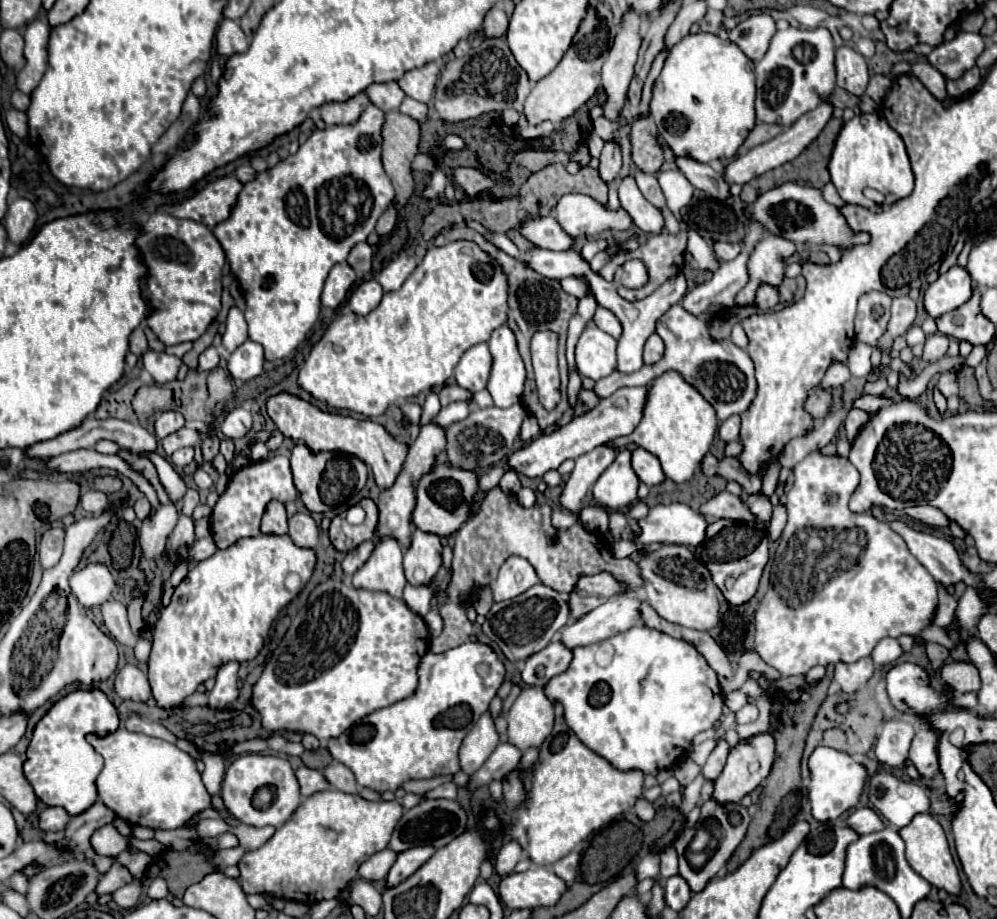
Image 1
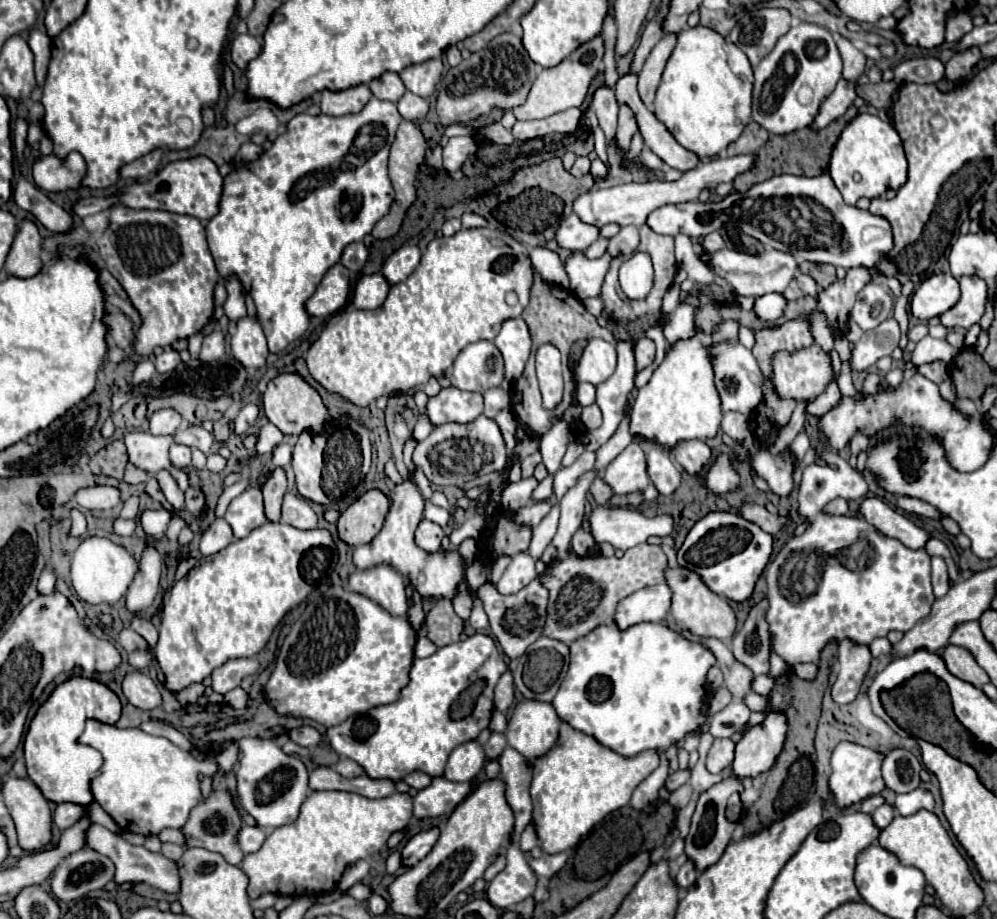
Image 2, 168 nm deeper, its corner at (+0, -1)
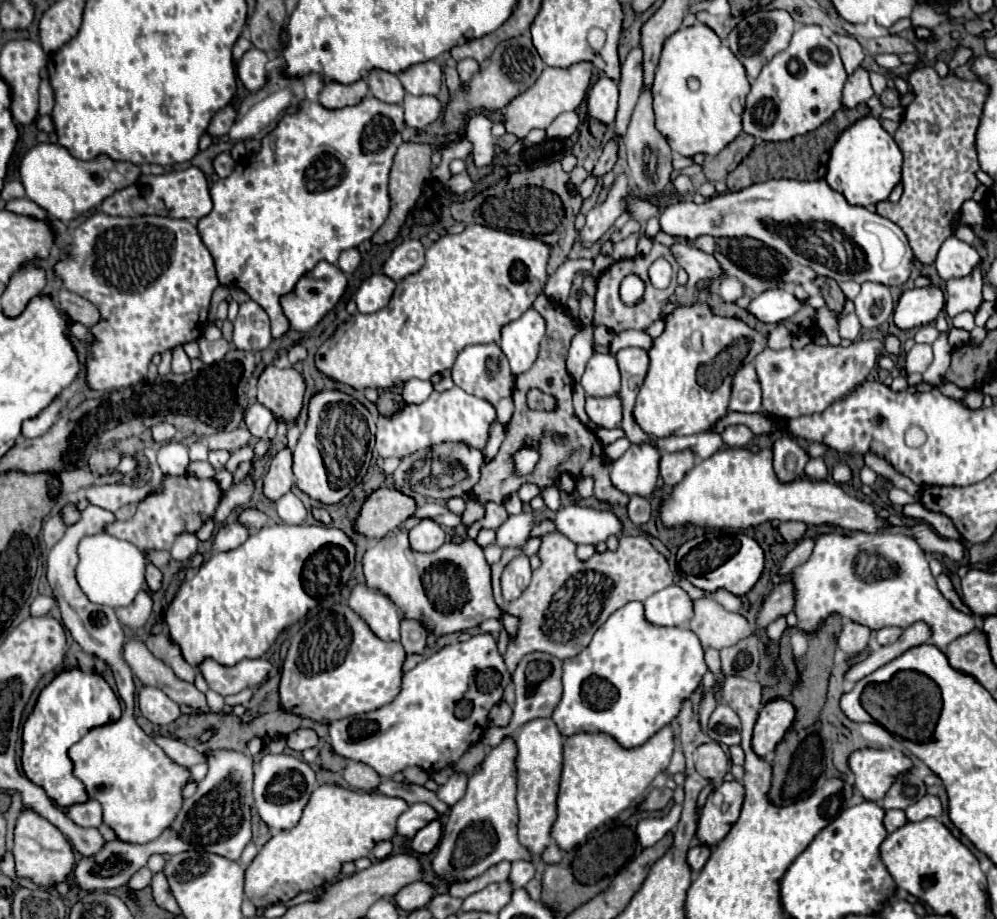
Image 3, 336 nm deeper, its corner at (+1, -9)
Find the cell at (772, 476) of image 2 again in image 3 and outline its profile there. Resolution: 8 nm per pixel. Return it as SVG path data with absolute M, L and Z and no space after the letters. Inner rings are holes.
M788 436L776 438L776 442L772 444L772 452L774 452L774 470L778 478L784 482L798 478L804 472L806 462L810 460L808 452L794 438ZM788 460L794 462L792 468L788 468Z

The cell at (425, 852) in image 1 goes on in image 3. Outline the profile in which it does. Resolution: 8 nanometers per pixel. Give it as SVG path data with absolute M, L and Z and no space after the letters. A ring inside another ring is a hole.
M436 818L430 824L426 824L422 830L416 832L416 836L412 838L412 850L416 854L428 854L432 852L442 836L442 822Z

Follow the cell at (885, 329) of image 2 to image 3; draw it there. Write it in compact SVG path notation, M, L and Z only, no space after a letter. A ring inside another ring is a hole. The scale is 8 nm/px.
M856 340L850 346L818 346L806 344L804 348L766 348L756 360L758 380L762 384L762 408L768 414L798 418L804 414L822 412L832 402L844 398L858 384L866 380L874 368L878 356L882 354L882 340Z

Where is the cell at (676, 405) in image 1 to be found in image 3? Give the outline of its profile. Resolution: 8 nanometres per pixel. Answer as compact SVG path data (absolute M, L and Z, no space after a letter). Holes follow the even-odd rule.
M698 288L692 302L676 306L674 312L666 316L664 332L652 340L652 348L648 350L650 366L634 408L634 418L638 416L638 426L648 436L660 438L672 434L688 436L708 432L714 422L728 412L734 372L742 364L752 362L766 348L764 334L756 332L742 320L716 316L702 298L702 292L706 290ZM738 342L746 344L746 350L742 350L742 354L736 352ZM730 346L732 352L726 352ZM720 354L730 354L724 356L724 382L706 382L706 376L710 374L700 372L700 368L714 364Z

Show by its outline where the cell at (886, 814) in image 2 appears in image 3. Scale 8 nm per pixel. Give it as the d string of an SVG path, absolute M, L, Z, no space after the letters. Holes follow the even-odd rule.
M886 810L886 816L884 816L884 826L888 832L894 832L898 828L902 828L906 824L906 814L904 810Z

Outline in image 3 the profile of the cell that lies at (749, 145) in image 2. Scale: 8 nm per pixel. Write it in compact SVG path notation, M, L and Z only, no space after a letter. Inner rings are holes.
M744 132L738 134L738 138L732 140L718 156L714 156L712 162L702 164L702 172L704 172L706 180L718 182L718 180L726 178L740 164L740 160L752 150L752 146L754 146L752 136L744 136Z

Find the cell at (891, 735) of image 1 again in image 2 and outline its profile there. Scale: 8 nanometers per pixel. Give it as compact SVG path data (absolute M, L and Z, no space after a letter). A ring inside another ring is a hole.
M903 748L889 750L883 758L881 770L885 784L895 792L911 792L921 784L919 780L921 764L909 750Z

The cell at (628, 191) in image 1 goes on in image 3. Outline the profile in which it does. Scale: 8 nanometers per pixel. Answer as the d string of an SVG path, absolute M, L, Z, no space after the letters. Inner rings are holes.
M782 178L782 180L768 180L762 184L752 184L740 192L716 194L708 198L704 204L694 204L692 200L684 200L674 206L668 206L660 214L660 226L670 236L684 236L690 240L702 234L710 234L714 238L750 236L778 250L792 264L810 266L816 274L832 278L836 282L854 280L862 284L870 280L870 282L880 282L886 286L902 286L910 278L910 272L912 272L912 248L902 228L890 222L888 218L882 218L876 212L868 212L864 206L848 204L848 200L840 192L832 190L826 180L800 182L800 180Z

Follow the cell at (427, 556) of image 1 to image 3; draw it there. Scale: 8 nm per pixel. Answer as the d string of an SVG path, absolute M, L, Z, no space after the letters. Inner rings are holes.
M422 518L410 532L410 546L418 552L434 552L436 548L440 548L446 540L444 530L440 528L438 522L434 522L432 518Z

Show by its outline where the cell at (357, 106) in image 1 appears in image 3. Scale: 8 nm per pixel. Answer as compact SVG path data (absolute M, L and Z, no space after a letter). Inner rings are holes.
M356 80L352 84L326 82L320 92L320 104L324 104L326 108L344 108L358 104L364 96L368 96L366 80Z

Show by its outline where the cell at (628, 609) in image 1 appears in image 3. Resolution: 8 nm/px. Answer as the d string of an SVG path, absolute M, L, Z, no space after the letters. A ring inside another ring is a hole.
M668 586L644 602L646 620L660 626L686 626L694 616L692 598L680 586Z

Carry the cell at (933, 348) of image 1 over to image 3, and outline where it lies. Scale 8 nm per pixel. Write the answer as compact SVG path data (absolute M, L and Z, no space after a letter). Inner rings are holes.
M914 344L914 348L906 354L906 372L924 372L932 362L932 346L930 344Z

